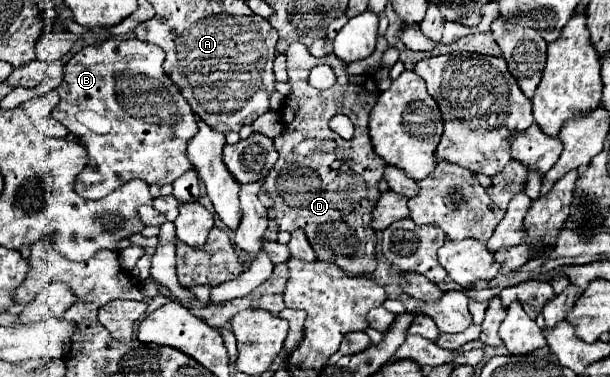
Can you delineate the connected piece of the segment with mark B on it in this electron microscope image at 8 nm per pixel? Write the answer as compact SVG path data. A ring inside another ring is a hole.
M112 39L98 47L84 47L64 65L64 81L58 87L60 105L52 117L60 121L70 133L80 137L86 147L90 163L76 178L75 191L86 199L102 199L130 179L142 179L148 185L172 184L182 173L192 169L188 163L188 139L196 135L196 115L180 89L162 69L164 51L156 45L138 39Z

